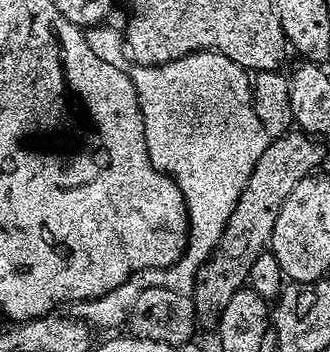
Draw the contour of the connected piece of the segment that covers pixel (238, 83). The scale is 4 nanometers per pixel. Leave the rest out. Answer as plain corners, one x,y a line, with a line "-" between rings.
195,50
192,54
185,54
179,59
172,62
163,62
156,66
137,66
131,72
133,79
133,87
137,90
137,105
141,116
141,122
145,126
145,147
149,153
149,159
157,170
163,170
169,177
177,181
177,187
183,192
185,197
185,207
189,209
189,243
185,246
185,252
182,254
174,266
164,270
159,268
147,268
146,270
136,270
134,274
123,284
119,284
119,288
115,288
111,292
107,292
98,298
88,298
82,302
66,302
63,306
63,314
68,318
74,318
75,321
82,322
94,331
113,330
116,326
124,327
127,322
129,310
135,304
135,300
139,296
139,292
143,292
147,288
167,288
167,292
179,292
179,296
190,296
194,289
194,279
197,276
197,270
206,262
206,259
214,253
215,244
221,239
225,226
228,224
228,218
232,214
232,210
236,208
236,202
240,198
240,194
247,184
248,177
251,176
252,169
255,168
256,161
262,156
263,150
267,148
271,139
267,132
264,131
263,124
253,110
253,83
251,81
250,71
244,70
239,64
235,64
235,60
231,60
227,56
223,56
217,50

